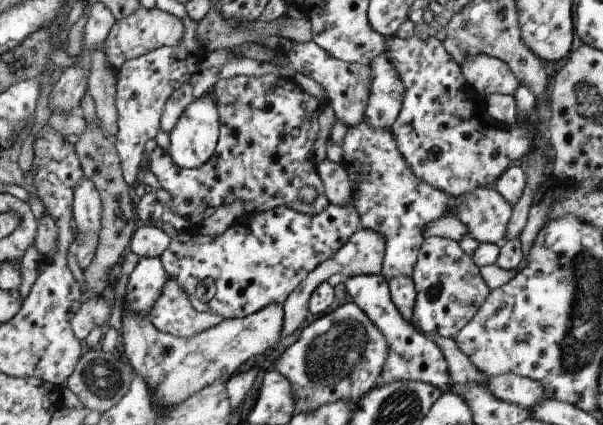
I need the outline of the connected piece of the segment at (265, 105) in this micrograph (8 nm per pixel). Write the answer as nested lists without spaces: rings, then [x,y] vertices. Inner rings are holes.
[[[264,74],[263,76],[237,75],[231,78],[217,80],[210,90],[209,96],[215,100],[219,130],[213,154],[199,168],[179,168],[173,164],[167,150],[155,146],[149,153],[146,166],[157,178],[160,188],[163,188],[171,198],[163,203],[163,209],[175,212],[181,218],[189,217],[196,227],[203,219],[202,213],[206,208],[219,208],[239,200],[243,204],[243,214],[259,214],[271,210],[275,206],[287,206],[295,212],[303,214],[319,214],[328,204],[325,198],[323,184],[317,176],[316,166],[311,162],[312,143],[317,138],[321,106],[313,96],[299,88],[289,78]],[[303,186],[311,186],[316,196],[309,204],[297,199],[298,192]]]

